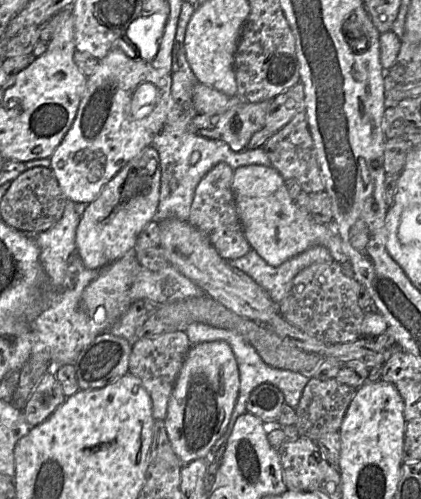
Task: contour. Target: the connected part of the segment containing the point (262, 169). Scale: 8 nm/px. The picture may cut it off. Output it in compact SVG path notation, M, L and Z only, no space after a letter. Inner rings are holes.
M247 165L233 170L231 187L244 235L251 249L269 265L280 266L315 245L326 247L339 264L349 261L333 223L319 223L300 210L289 196L285 180L271 165Z

